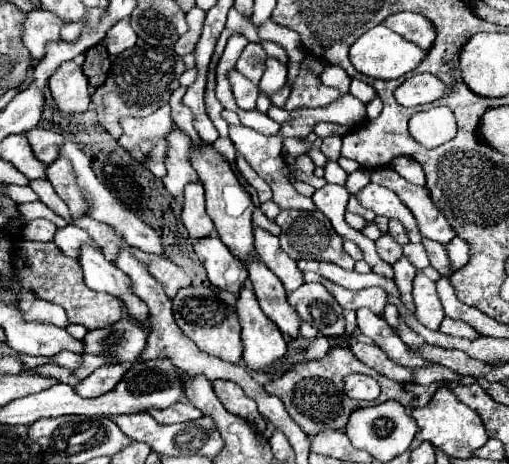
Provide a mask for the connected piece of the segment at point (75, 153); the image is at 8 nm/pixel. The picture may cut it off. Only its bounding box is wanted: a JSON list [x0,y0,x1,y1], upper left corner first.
[59,138,161,254]

